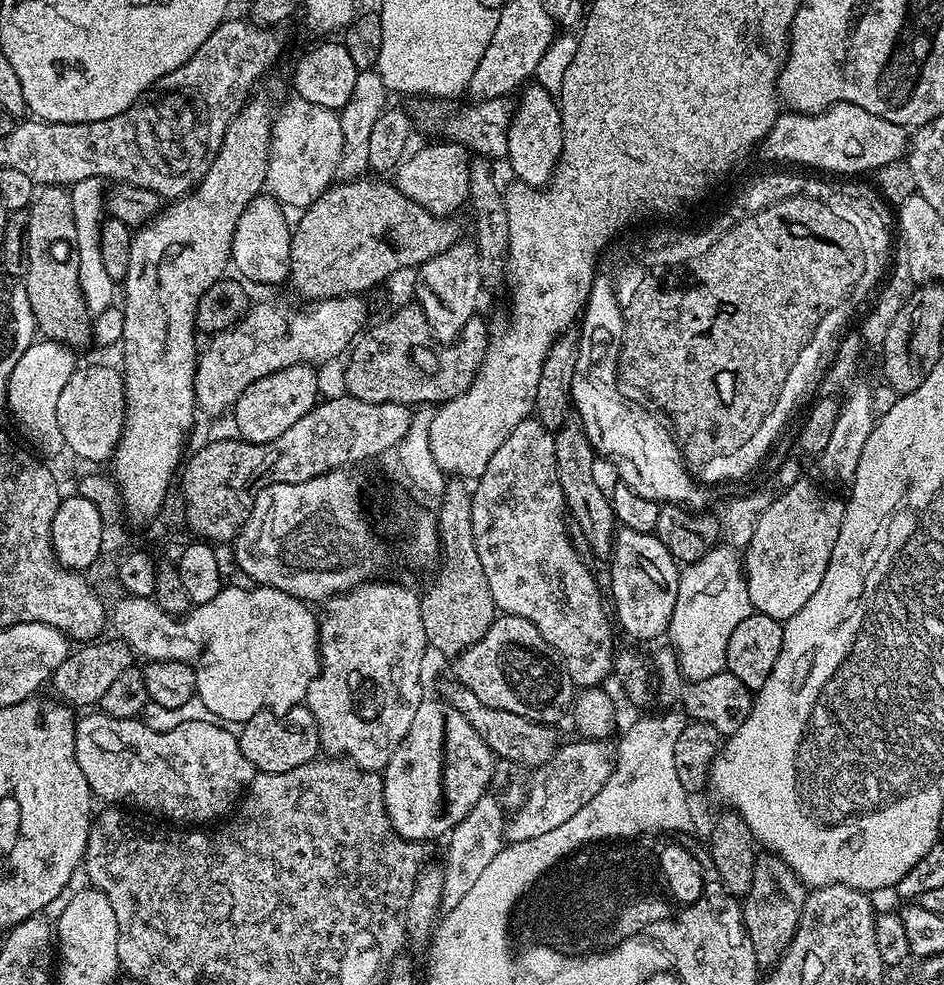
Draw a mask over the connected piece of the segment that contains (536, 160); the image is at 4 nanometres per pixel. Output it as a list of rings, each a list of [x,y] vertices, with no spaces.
[[[537,82],[529,83],[519,96],[520,101],[515,101],[514,115],[511,117],[508,130],[506,160],[507,163],[512,163],[512,172],[516,175],[513,177],[519,183],[528,184],[532,188],[543,188],[552,179],[556,163],[560,161],[564,149],[564,129],[560,127],[560,105],[557,97]]]

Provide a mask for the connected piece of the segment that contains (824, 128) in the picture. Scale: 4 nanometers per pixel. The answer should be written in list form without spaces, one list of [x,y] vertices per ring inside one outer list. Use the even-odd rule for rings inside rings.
[[[838,103],[824,112],[777,115],[774,126],[760,141],[758,153],[768,162],[784,162],[786,166],[796,164],[806,166],[808,170],[824,170],[826,174],[843,176],[875,172],[885,164],[901,159],[907,153],[909,141],[909,131],[901,124],[879,118],[852,103]]]

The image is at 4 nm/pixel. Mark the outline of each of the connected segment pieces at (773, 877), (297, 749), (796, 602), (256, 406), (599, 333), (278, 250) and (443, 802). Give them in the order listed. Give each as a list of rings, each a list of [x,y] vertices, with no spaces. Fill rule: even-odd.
[[[771,854],[757,855],[754,882],[750,882],[750,890],[742,898],[742,911],[746,934],[754,946],[756,962],[761,969],[771,969],[790,946],[800,921],[805,895],[804,881],[798,879],[784,859]]]
[[[306,704],[292,707],[285,719],[268,710],[259,711],[241,725],[237,740],[246,760],[256,771],[264,773],[286,773],[287,770],[317,759],[322,750],[318,722]],[[282,720],[286,720],[286,723]]]
[[[801,478],[792,488],[786,489],[777,496],[763,516],[758,518],[752,542],[742,556],[744,575],[748,577],[750,602],[755,611],[783,622],[794,614],[798,614],[798,610],[802,610],[802,606],[806,606],[806,602],[810,602],[814,590],[818,590],[818,586],[822,583],[822,574],[826,570],[830,554],[838,542],[838,530],[842,530],[844,506],[843,499],[835,500],[834,497],[827,496],[818,485],[811,484],[807,478]],[[776,528],[780,528],[780,536],[784,536],[784,540],[780,540],[780,544],[776,544],[776,540],[772,540],[772,536],[776,536]]]
[[[285,370],[270,374],[276,384],[264,384],[264,392],[256,392],[253,384],[241,394],[236,412],[236,428],[239,439],[248,440],[251,444],[265,444],[278,439],[294,422],[296,416],[302,418],[312,411],[316,396],[316,376],[312,370]]]
[[[597,275],[578,324],[580,332],[571,407],[582,422],[592,447],[614,465],[620,475],[620,483],[630,486],[634,494],[658,500],[661,505],[678,504],[689,510],[707,509],[709,489],[688,471],[684,454],[669,425],[655,411],[647,412],[638,401],[624,396],[625,389],[618,383],[624,312],[613,311],[613,302],[607,275]]]
[[[261,194],[251,200],[242,217],[236,220],[235,238],[232,243],[232,266],[240,272],[239,277],[245,281],[256,284],[270,284],[272,286],[285,283],[288,280],[290,270],[290,242],[292,241],[291,223],[286,218],[287,213],[276,198],[270,194]]]
[[[408,730],[382,770],[387,816],[395,832],[407,840],[423,843],[447,835],[476,804],[472,800],[471,777],[464,776],[464,768],[460,768],[460,764],[440,767],[436,763],[436,754],[448,756],[448,752],[452,752],[452,748],[448,748],[448,736],[444,736],[444,732],[433,736],[433,740],[424,740],[424,736],[416,736],[416,732]]]

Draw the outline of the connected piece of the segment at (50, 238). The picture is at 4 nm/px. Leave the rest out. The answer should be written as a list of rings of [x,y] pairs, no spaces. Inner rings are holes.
[[[44,186],[37,191],[28,213],[28,268],[22,277],[26,294],[30,298],[30,310],[36,319],[39,335],[45,340],[56,341],[67,345],[72,350],[79,350],[84,343],[93,339],[93,321],[90,319],[90,309],[86,306],[84,295],[80,292],[78,264],[75,259],[55,260],[52,257],[52,247],[59,240],[75,241],[75,206],[71,195],[60,186]]]

